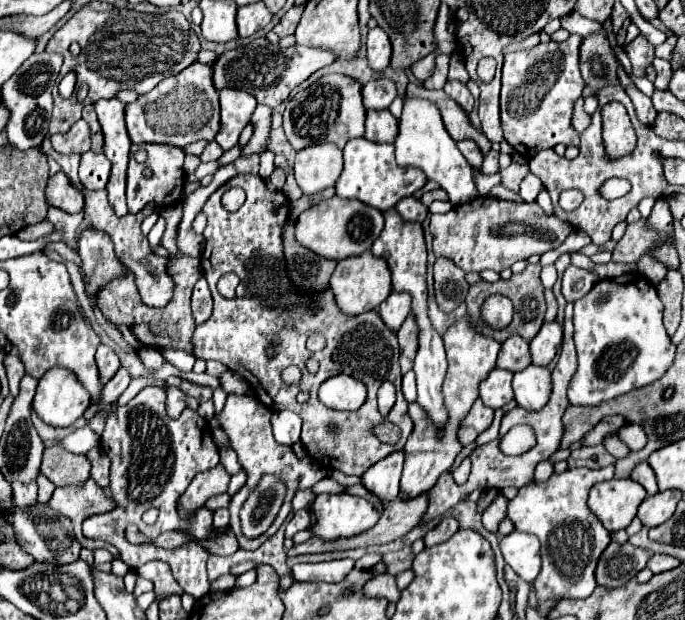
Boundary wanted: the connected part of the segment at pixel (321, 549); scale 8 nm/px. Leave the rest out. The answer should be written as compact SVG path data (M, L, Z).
M421 495L421 497L415 497L413 501L381 501L383 505L383 513L374 527L367 529L365 533L361 535L355 535L355 537L347 537L347 539L333 539L333 541L325 541L325 539L319 539L319 537L311 537L309 541L301 543L301 545L293 545L289 551L287 551L287 557L295 557L295 555L301 555L301 553L325 553L325 551L339 551L339 549L357 549L357 547L369 547L371 545L382 545L391 543L399 537L403 537L405 533L409 533L413 527L417 527L427 511L427 505L429 505L429 495Z

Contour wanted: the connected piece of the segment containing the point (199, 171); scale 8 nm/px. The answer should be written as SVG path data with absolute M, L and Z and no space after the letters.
M199 163L199 167L185 177L185 181L201 181L207 173L215 173L215 171L217 171L217 163Z

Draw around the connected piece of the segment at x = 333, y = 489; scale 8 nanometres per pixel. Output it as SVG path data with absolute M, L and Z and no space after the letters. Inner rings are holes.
M325 477L317 485L313 485L313 493L315 495L319 495L319 493L345 493L345 487L339 485L335 479Z

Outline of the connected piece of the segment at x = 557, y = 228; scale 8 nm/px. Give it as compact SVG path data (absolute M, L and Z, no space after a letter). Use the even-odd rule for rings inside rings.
M479 197L469 205L453 207L449 213L431 215L431 235L435 257L447 257L465 273L479 273L483 269L503 271L519 259L529 255L545 253L547 249L557 249L573 227L557 217L547 217L537 203L515 203Z

